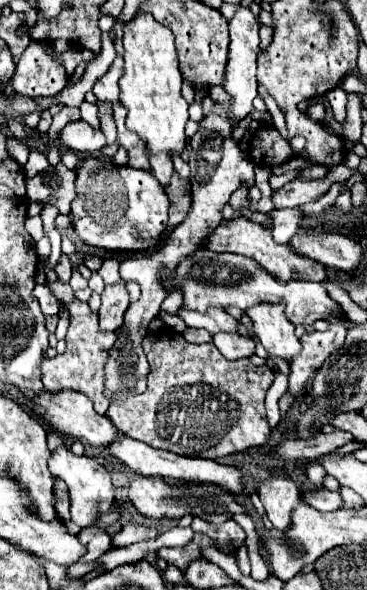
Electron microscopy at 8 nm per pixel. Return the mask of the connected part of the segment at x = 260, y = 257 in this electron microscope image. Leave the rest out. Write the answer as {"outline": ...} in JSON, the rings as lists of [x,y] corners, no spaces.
{"outline":[[[237,217],[237,219],[223,219],[209,235],[207,239],[203,241],[201,245],[203,249],[209,249],[209,251],[231,251],[231,253],[241,253],[241,255],[247,255],[247,257],[253,257],[257,263],[261,263],[271,275],[287,281],[287,279],[307,279],[307,281],[323,281],[325,279],[325,271],[327,267],[315,259],[307,259],[299,253],[295,253],[295,249],[289,245],[289,243],[275,243],[273,237],[271,237],[271,231],[253,223],[253,221],[247,221],[243,217]]]}

